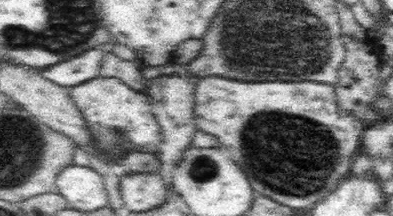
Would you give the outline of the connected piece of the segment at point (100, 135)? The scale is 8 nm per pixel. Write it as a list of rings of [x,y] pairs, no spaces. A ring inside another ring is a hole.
[[[98,77],[73,86],[70,93],[86,127],[89,148],[99,158],[123,162],[130,153],[153,153],[161,144],[162,131],[152,110],[149,95],[135,91],[119,78]]]

